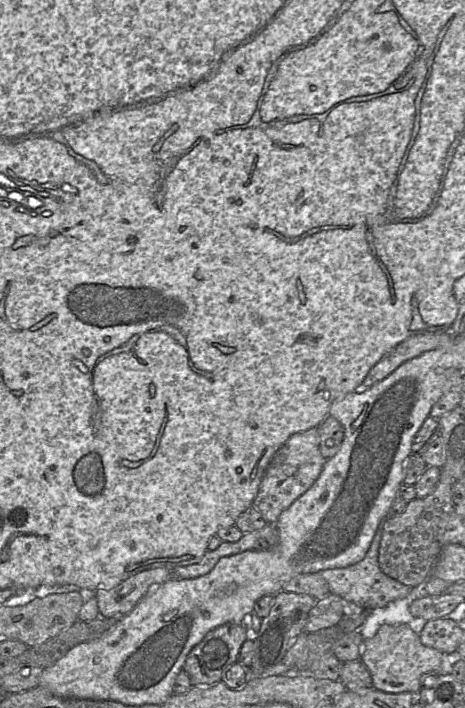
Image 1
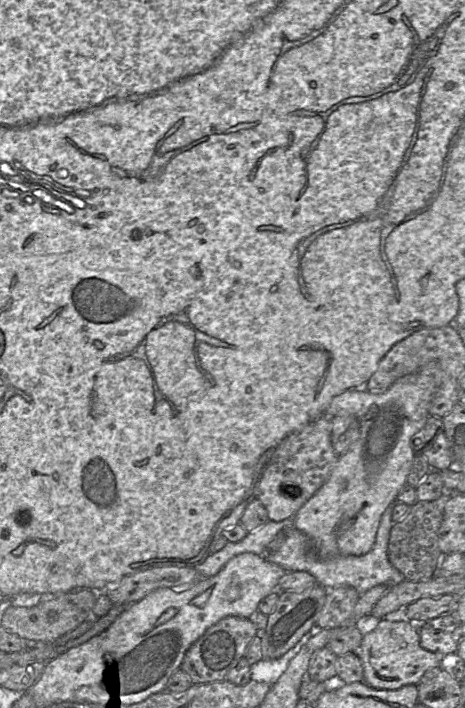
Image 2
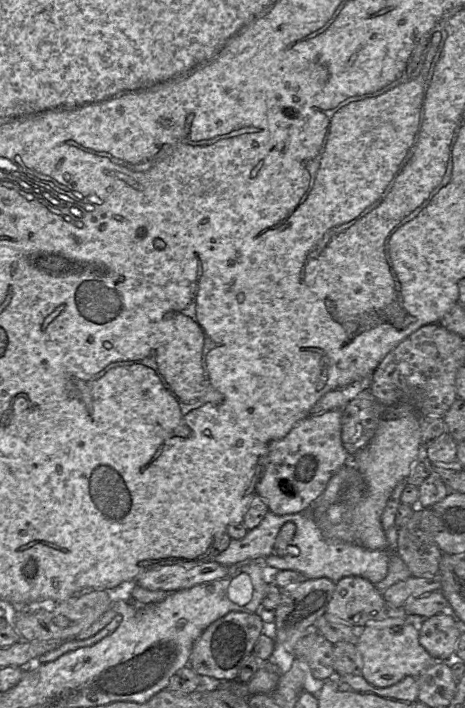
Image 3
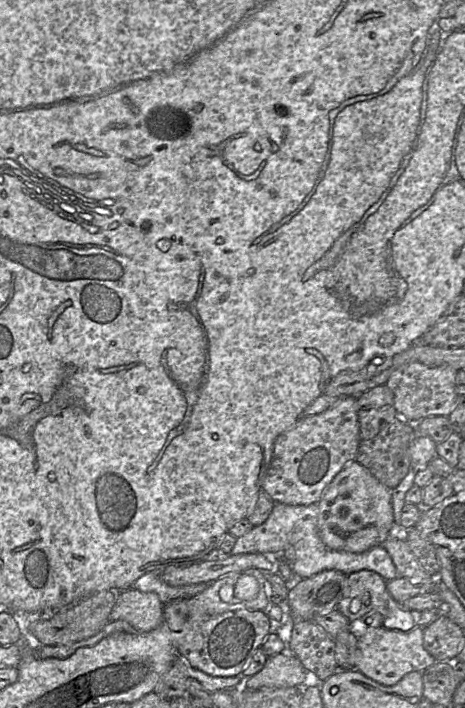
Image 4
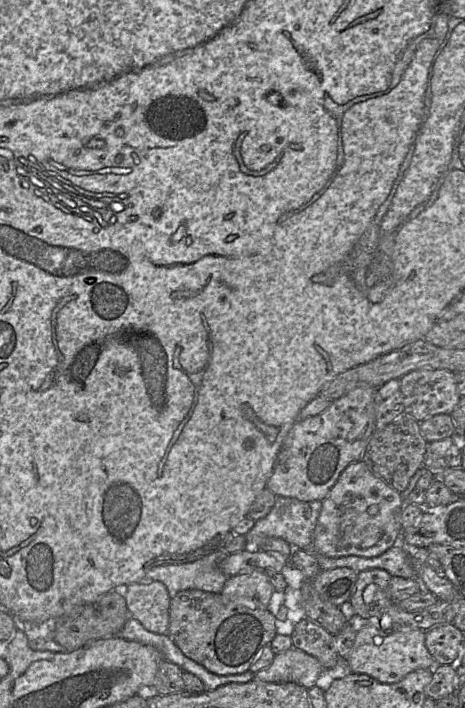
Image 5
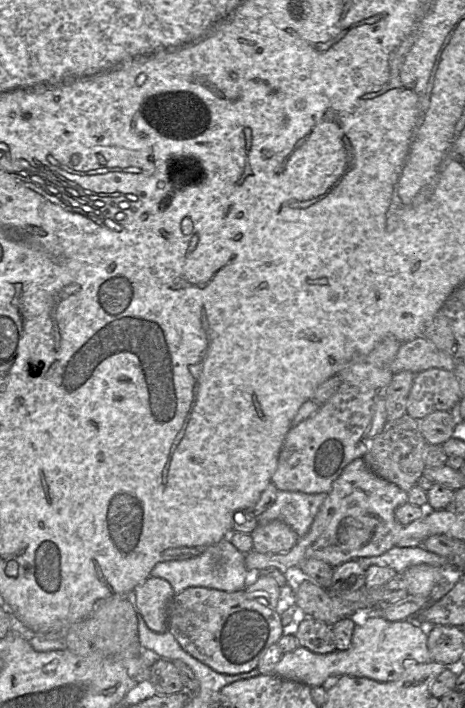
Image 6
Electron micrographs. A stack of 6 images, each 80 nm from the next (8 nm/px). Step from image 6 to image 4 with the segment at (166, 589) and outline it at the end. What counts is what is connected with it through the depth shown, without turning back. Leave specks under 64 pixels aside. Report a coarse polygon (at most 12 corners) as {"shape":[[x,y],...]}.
{"shape":[[130,587],[117,592],[109,622],[138,632],[162,623],[156,593]]}

